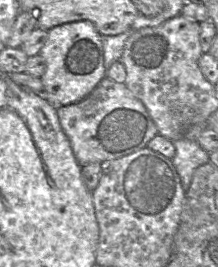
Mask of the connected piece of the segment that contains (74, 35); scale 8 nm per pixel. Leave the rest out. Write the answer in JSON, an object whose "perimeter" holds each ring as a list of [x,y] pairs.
{"perimeter":[[[89,21],[65,23],[48,30],[46,42],[38,54],[46,66],[40,77],[45,100],[53,106],[82,101],[106,77],[101,35]]]}

